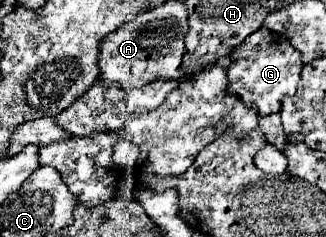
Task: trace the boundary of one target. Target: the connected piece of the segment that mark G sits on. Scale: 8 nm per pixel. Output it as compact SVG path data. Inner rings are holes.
M260 27L234 49L234 65L226 69L230 93L238 95L240 101L246 101L246 105L256 109L258 115L278 113L282 107L282 97L296 93L302 65L304 63L298 49L294 49L286 37L278 37L278 33L270 33L270 29ZM254 49L258 49L258 53L254 53Z

